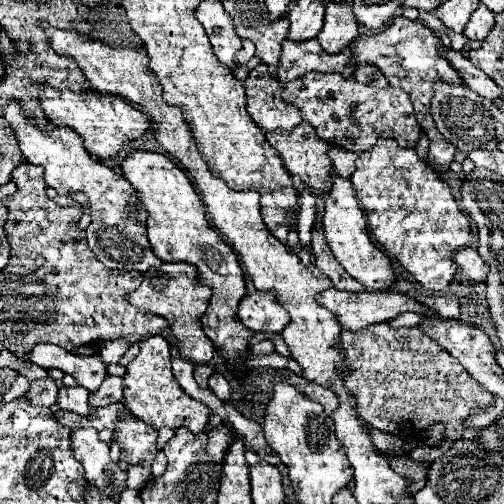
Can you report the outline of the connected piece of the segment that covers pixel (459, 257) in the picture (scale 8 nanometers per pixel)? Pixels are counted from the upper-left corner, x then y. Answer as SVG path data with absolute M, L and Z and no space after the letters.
M461 248L455 254L455 262L461 266L461 270L467 274L469 280L473 282L483 282L487 278L487 264L483 262L483 258L479 256L477 248Z

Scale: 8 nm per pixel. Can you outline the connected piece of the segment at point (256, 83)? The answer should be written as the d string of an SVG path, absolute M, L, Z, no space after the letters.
M265 64L255 66L245 78L247 112L253 122L267 132L291 132L299 122L299 110L281 98L281 84L275 80Z

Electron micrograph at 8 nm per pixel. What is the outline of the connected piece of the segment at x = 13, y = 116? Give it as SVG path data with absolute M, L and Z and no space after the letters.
M9 100L3 106L3 118L13 128L21 152L27 162L39 164L45 168L45 182L47 186L55 188L57 194L67 192L83 192L91 204L91 224L87 226L87 242L95 256L107 268L121 268L121 270L137 270L145 274L149 268L161 264L161 260L151 252L145 234L145 220L147 214L137 210L137 198L131 184L115 174L109 166L95 160L85 148L81 138L69 126L57 126L47 122L45 126L31 124L33 118L25 116L23 104L19 100Z

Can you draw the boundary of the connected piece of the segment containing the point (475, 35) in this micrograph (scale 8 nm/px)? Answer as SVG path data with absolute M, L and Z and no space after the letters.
M479 4L479 8L471 14L463 34L469 40L483 40L489 34L489 30L493 28L493 24L495 24L495 14L487 6Z

